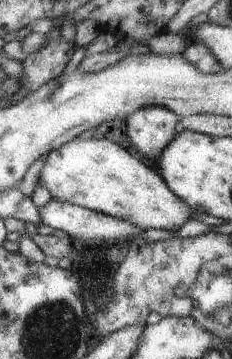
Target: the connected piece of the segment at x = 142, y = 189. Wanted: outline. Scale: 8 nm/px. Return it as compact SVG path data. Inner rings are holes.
M73 138L57 150L50 151L41 167L38 183L47 187L52 199L75 204L91 211L127 221L141 231L179 229L193 217L202 219L194 209L167 189L161 177L127 153L121 145L107 139Z

